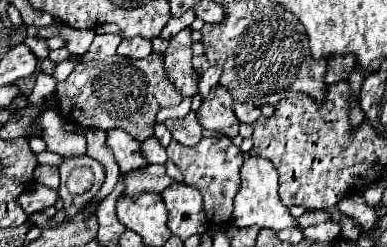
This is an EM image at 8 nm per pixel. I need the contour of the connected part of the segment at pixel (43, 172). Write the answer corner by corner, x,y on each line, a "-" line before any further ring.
36,166
34,170
34,180
48,186
48,188
58,188
60,184
60,176
58,176
58,168
56,166

